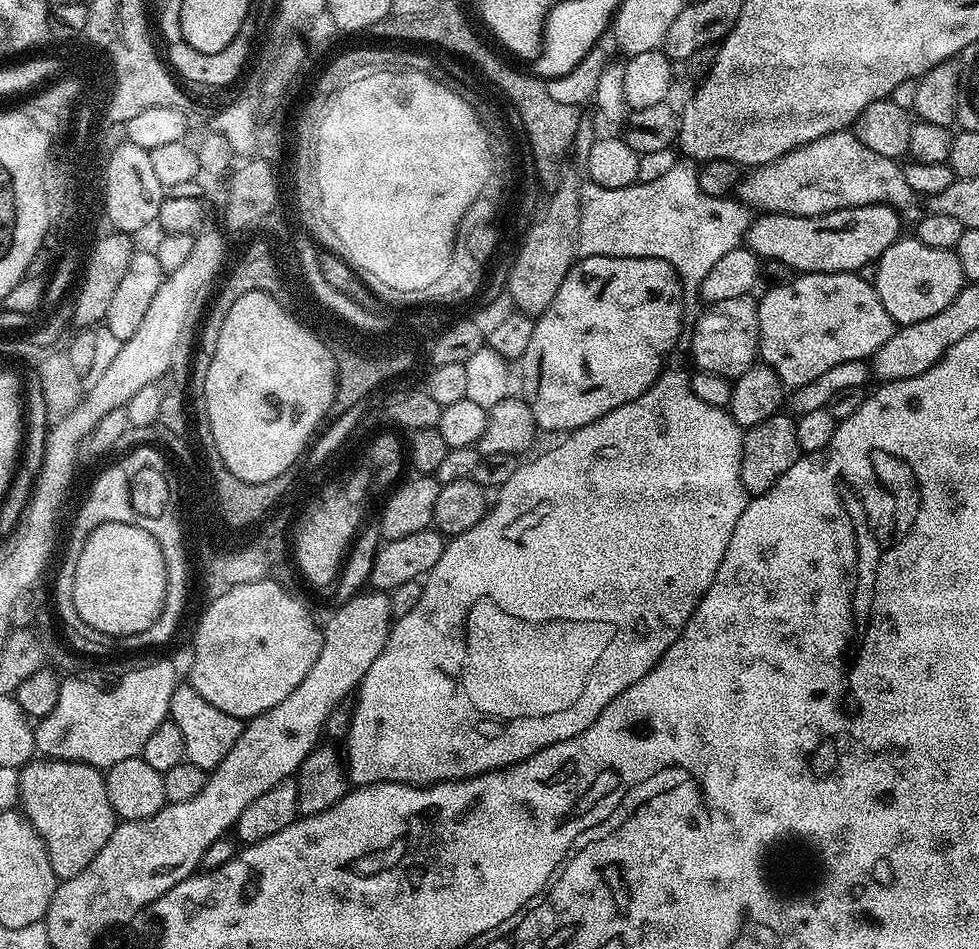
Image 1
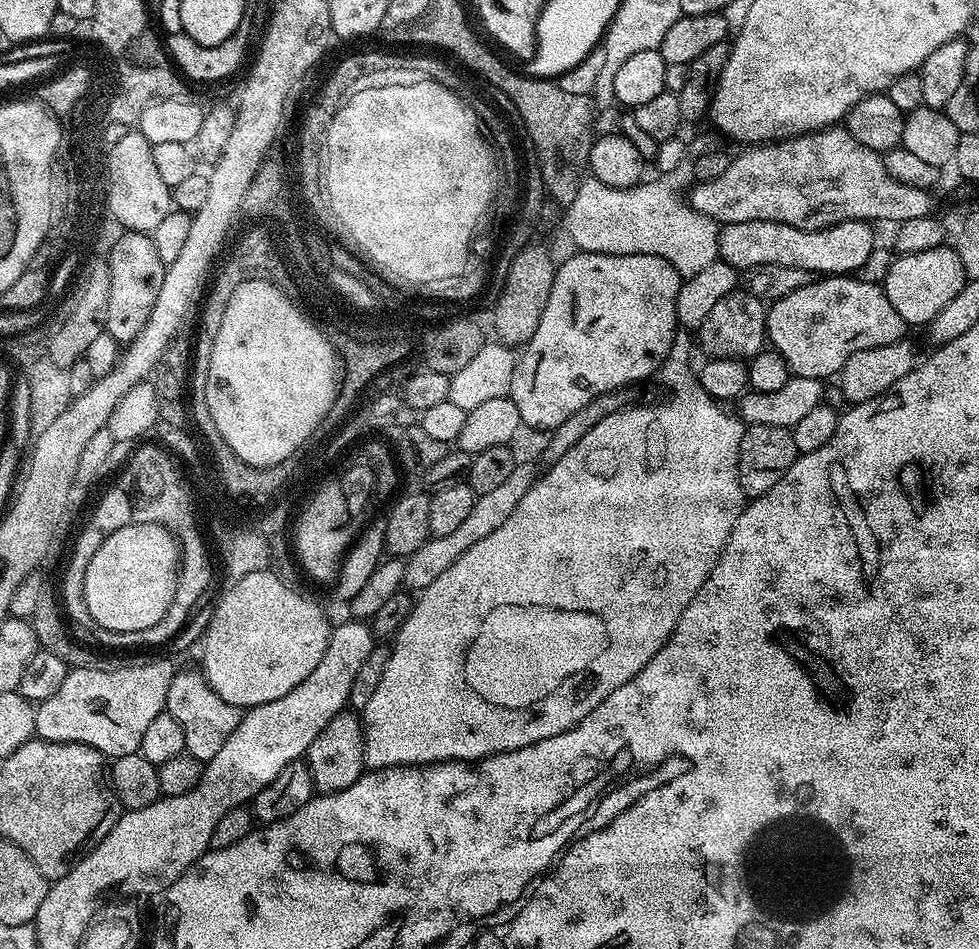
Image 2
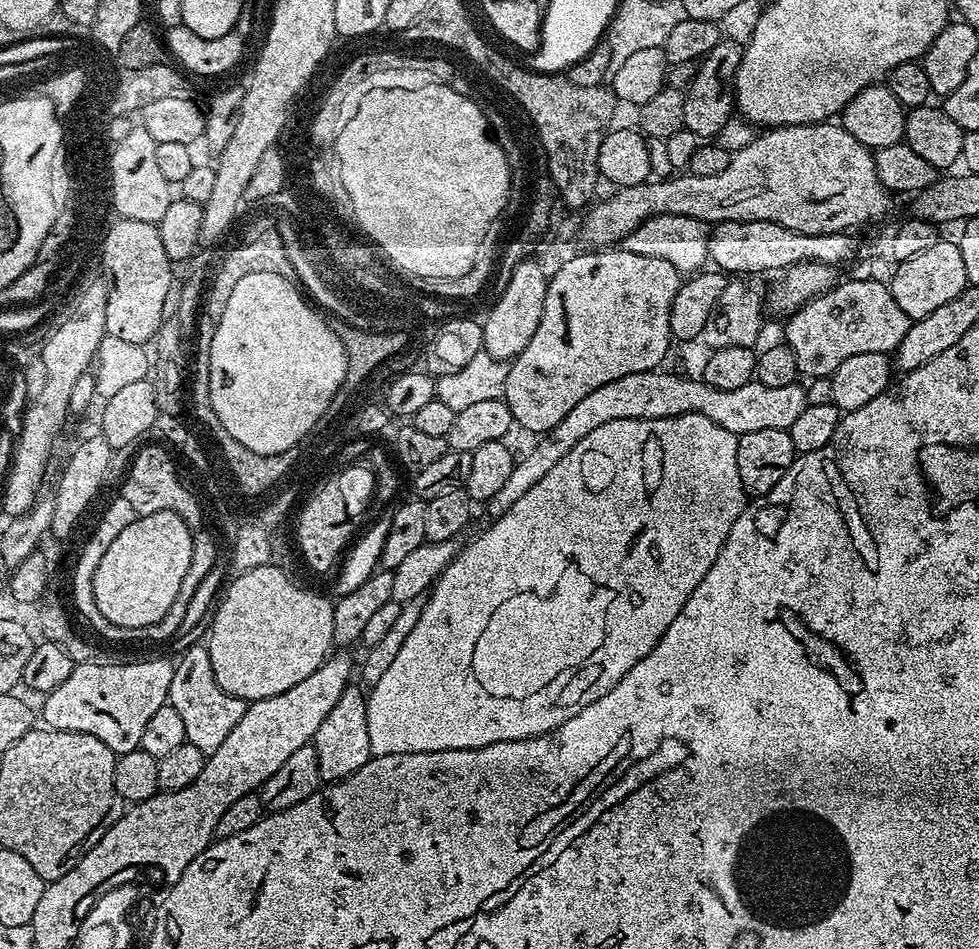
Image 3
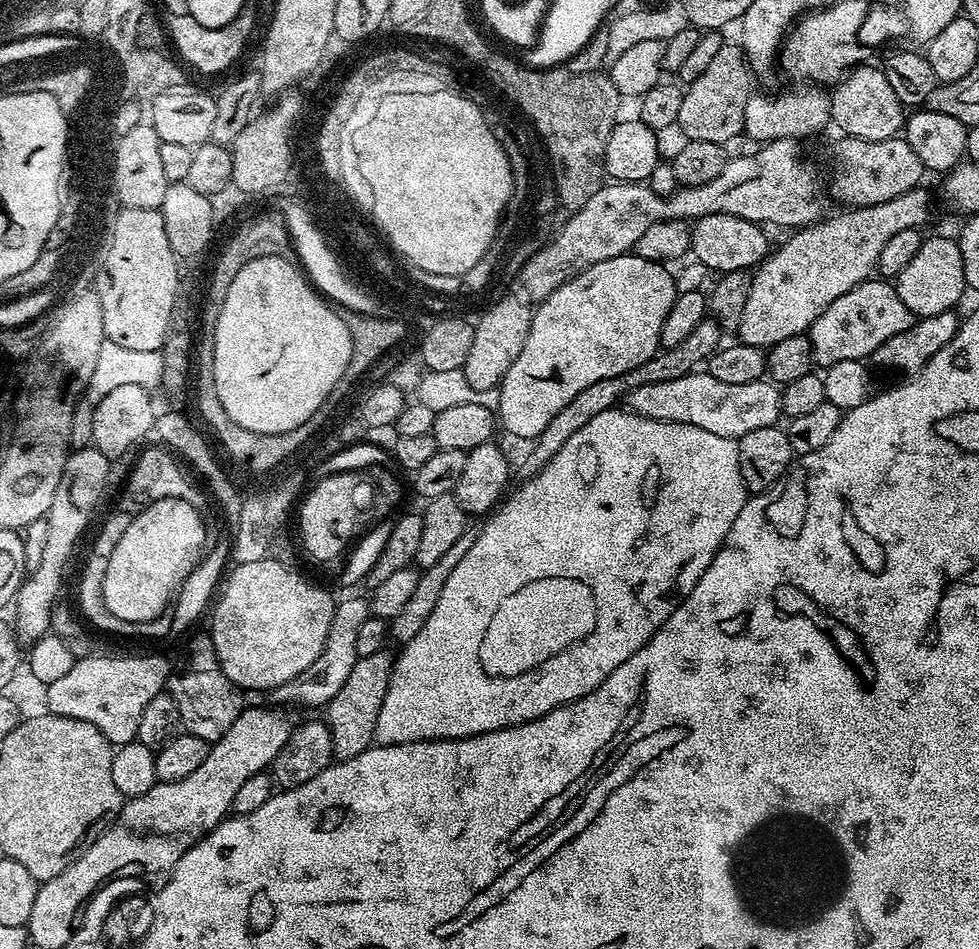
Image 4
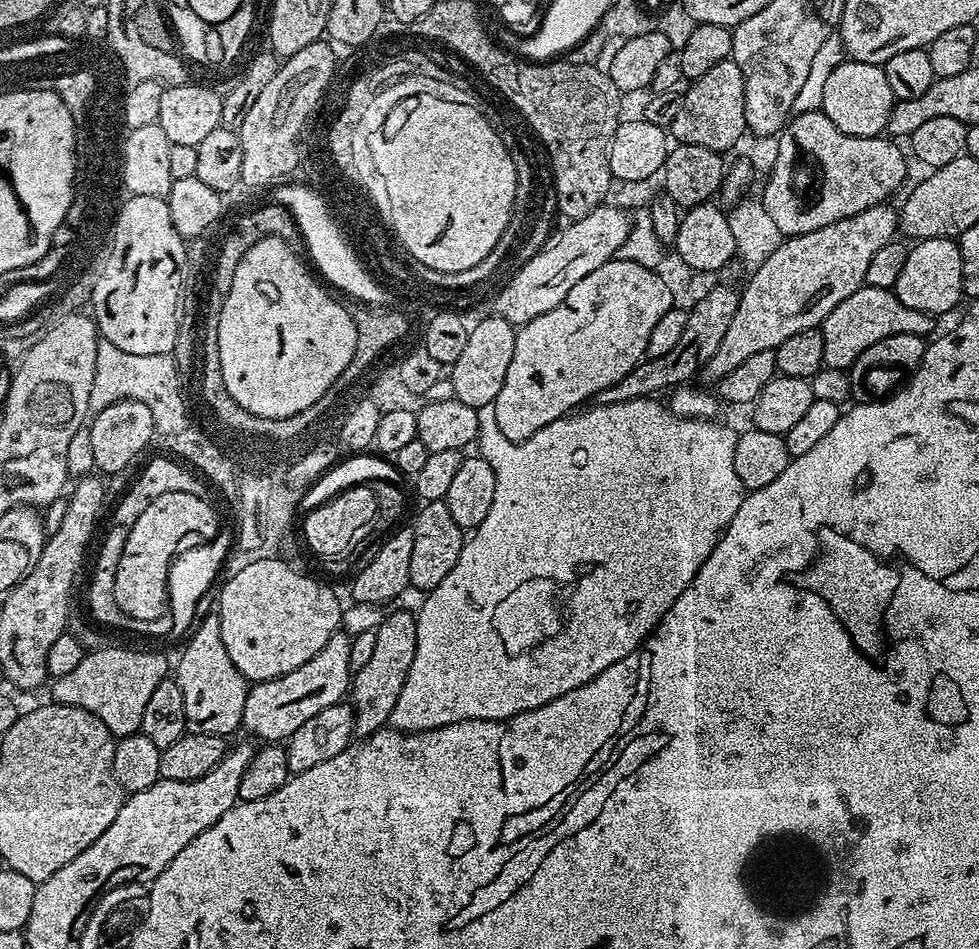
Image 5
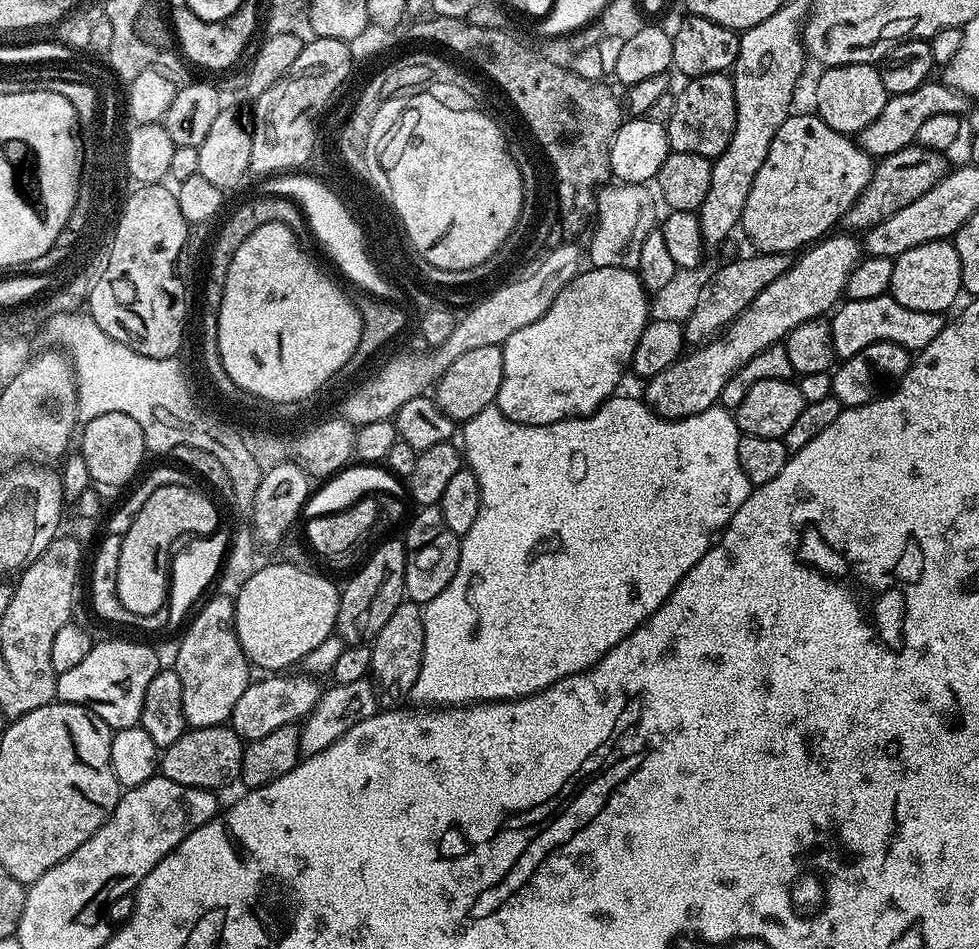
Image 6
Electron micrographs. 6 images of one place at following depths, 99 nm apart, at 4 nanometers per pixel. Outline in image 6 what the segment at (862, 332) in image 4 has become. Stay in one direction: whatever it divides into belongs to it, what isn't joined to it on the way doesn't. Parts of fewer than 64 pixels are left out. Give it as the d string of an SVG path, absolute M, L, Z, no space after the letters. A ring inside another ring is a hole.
M885 294L878 298L845 299L831 313L830 323L834 350L840 360L845 360L858 354L858 350L866 350L866 346L874 342L894 342L915 354L930 346L930 342L942 334L946 320L938 312L910 310L910 306L902 306L902 302L898 302L891 294Z

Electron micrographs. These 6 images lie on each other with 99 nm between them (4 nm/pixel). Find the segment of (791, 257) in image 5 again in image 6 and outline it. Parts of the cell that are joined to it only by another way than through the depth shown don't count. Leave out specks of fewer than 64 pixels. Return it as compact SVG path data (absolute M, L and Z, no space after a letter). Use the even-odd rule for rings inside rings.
M829 234L805 247L789 269L766 286L715 339L681 355L669 368L662 370L662 374L651 376L642 393L648 407L665 420L684 420L702 414L702 410L719 401L722 386L726 386L732 375L746 366L754 354L762 354L770 345L781 343L794 326L831 313L841 303L846 282L862 259L861 241L859 244L852 236L836 235Z

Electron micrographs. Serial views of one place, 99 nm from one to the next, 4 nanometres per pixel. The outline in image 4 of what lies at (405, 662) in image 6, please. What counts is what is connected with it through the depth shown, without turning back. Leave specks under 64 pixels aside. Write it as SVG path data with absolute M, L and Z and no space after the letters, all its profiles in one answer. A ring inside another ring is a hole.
M385 650L378 654L370 654L370 658L359 658L354 670L346 678L346 683L338 694L326 706L326 723L332 735L332 755L336 760L358 758L368 748L373 747L378 726L378 714L382 710L382 702L386 698L386 690L392 677L393 653Z

